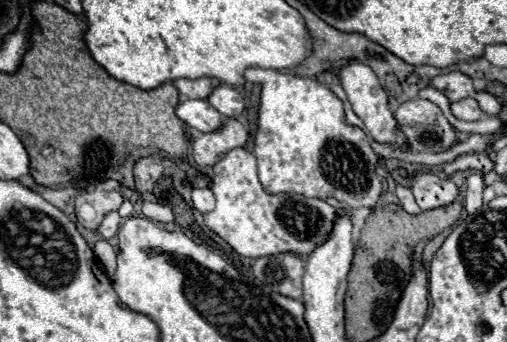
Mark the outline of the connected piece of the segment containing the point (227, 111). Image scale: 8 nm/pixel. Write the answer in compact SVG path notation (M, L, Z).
M220 85L214 89L214 93L208 97L208 103L218 109L224 117L238 117L244 113L244 97L240 95L238 89L230 85Z

